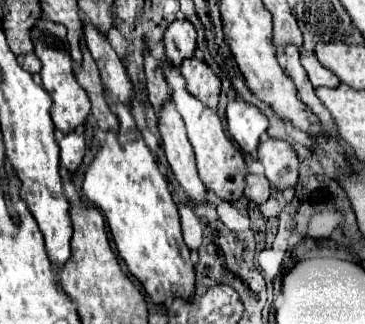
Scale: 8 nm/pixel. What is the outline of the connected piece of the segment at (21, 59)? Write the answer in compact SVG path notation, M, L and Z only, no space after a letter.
M30 53L30 55L18 55L18 63L20 63L20 67L24 67L24 71L28 71L32 75L38 73L40 67L42 67L40 59L36 59L34 53Z

